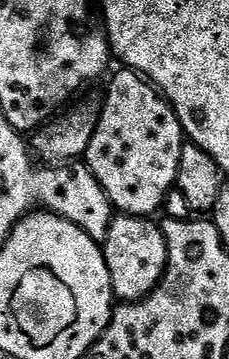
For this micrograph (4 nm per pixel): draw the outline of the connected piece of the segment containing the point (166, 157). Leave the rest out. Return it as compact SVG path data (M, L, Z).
M120 69L120 72L113 77L108 83L108 96L103 96L102 106L100 109L100 120L94 129L94 137L88 146L86 162L90 173L94 173L94 177L98 177L98 185L102 185L102 189L106 189L106 197L111 201L113 208L117 212L126 215L139 215L141 217L155 216L155 211L159 212L164 206L166 197L174 190L176 186L176 178L178 177L178 161L182 157L182 149L186 142L186 136L182 125L178 121L178 117L174 113L171 103L144 78L138 71L131 69Z

